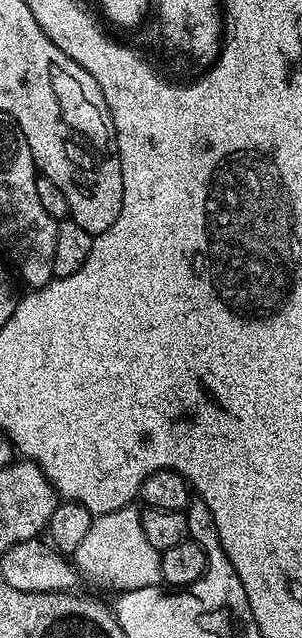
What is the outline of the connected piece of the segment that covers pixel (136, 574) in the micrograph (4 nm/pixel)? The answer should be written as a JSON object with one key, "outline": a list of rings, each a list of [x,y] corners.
{"outline":[[[133,505],[98,514],[71,559],[80,574],[87,574],[120,592],[142,589],[162,582],[160,550],[148,542],[147,535],[143,532],[140,510]]]}

